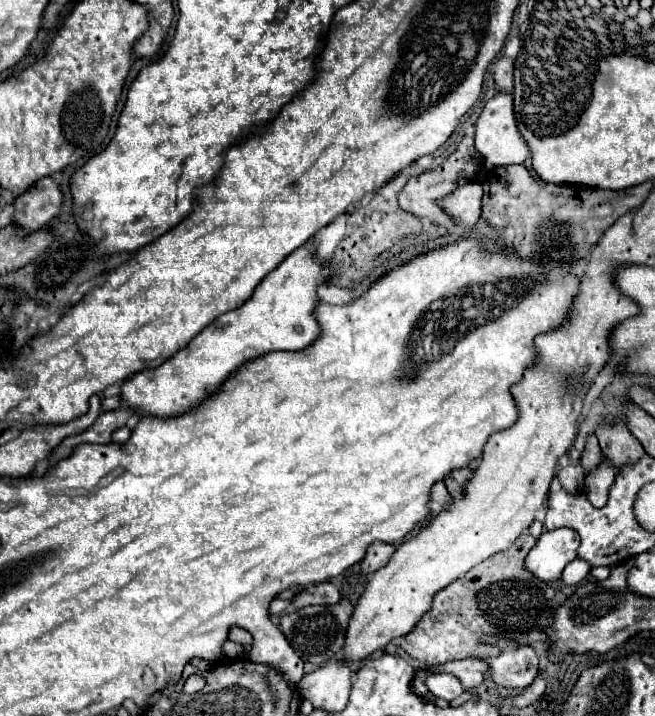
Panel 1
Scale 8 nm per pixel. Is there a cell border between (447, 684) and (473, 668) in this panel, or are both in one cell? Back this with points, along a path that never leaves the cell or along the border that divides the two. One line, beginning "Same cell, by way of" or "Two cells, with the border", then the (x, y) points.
Two cells, with the border (433, 674), (449, 673), (450, 675), (455, 675), (456, 679), (460, 681), (460, 683), (464, 686), (465, 690)

